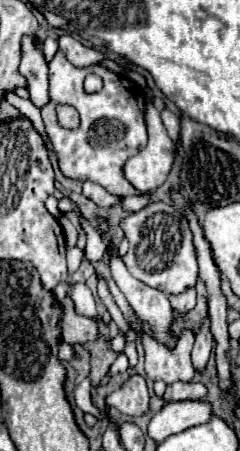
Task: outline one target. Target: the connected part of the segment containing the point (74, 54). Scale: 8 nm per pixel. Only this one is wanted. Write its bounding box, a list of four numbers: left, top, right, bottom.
[58,36,104,68]

